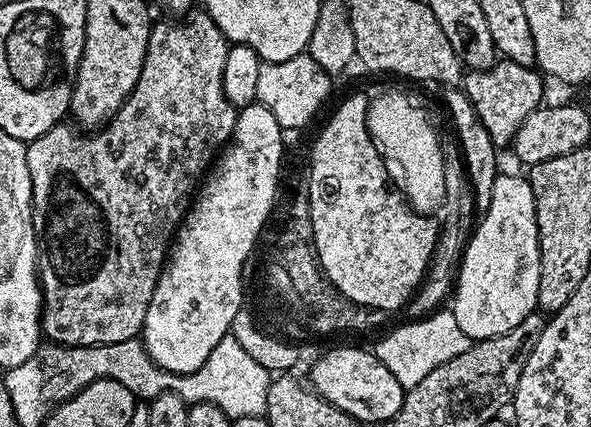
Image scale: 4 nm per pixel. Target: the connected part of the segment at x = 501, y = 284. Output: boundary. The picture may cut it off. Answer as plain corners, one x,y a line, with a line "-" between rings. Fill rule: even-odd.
497,174
490,209
483,211
471,232
450,296
450,310
462,333
473,341
510,333
514,325
537,310
539,272
538,221
532,187
523,174

